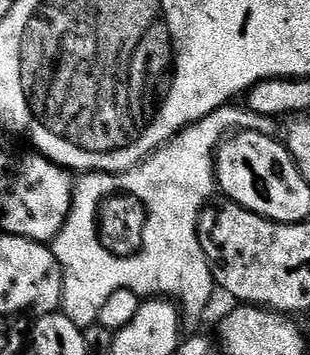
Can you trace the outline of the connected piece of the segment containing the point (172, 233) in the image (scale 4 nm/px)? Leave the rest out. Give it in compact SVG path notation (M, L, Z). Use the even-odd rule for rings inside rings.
M229 104L212 111L212 115L177 133L161 149L125 173L90 171L77 178L70 218L54 238L52 248L62 268L60 309L78 329L99 324L102 308L109 303L110 296L121 289L135 293L138 299L177 299L185 316L187 313L190 317L198 317L209 307L216 286L198 238L198 217L216 193L216 150L231 131L262 132L270 137L276 133L275 118L256 115L245 107L234 108Z

